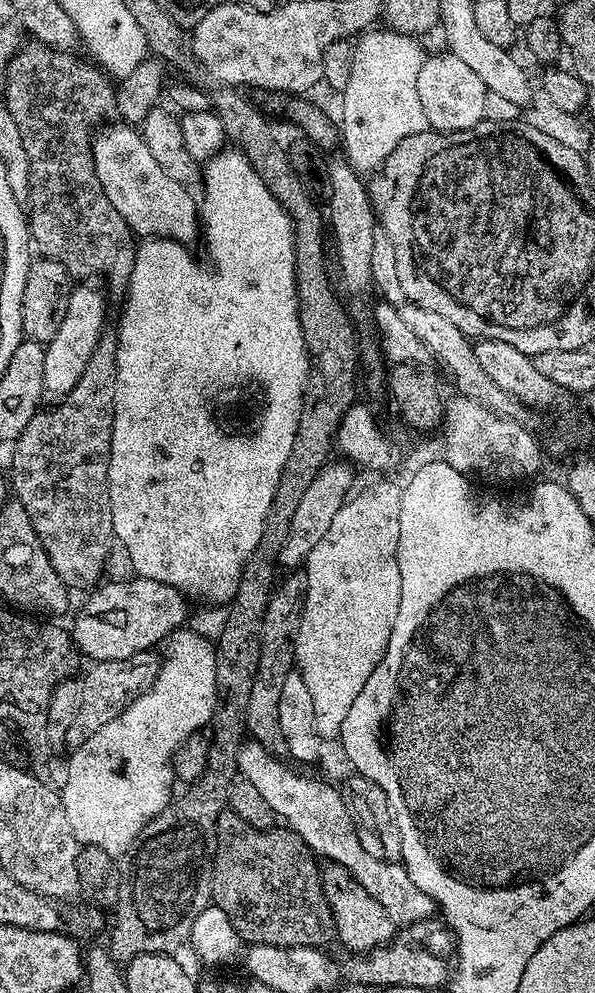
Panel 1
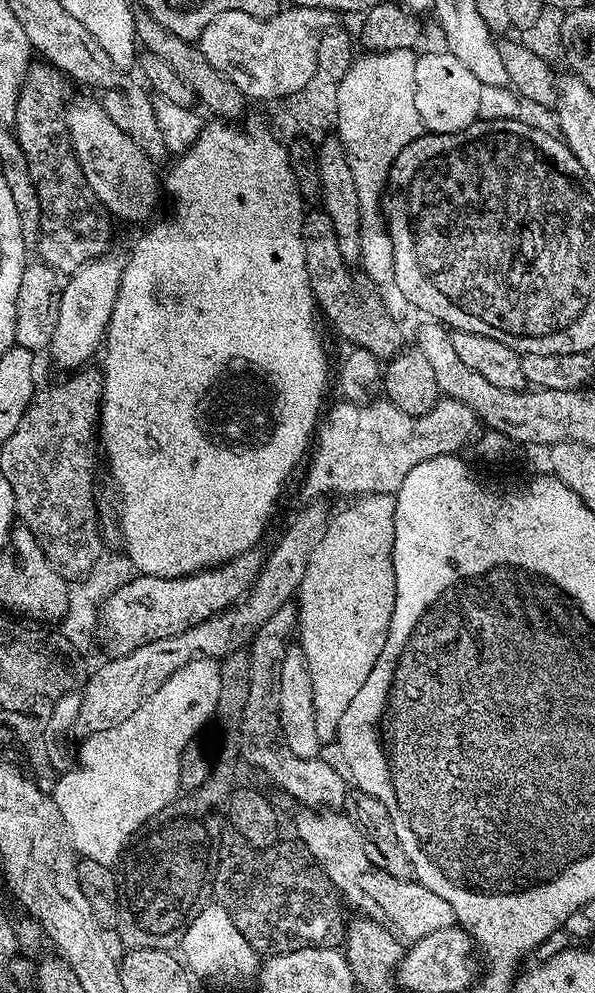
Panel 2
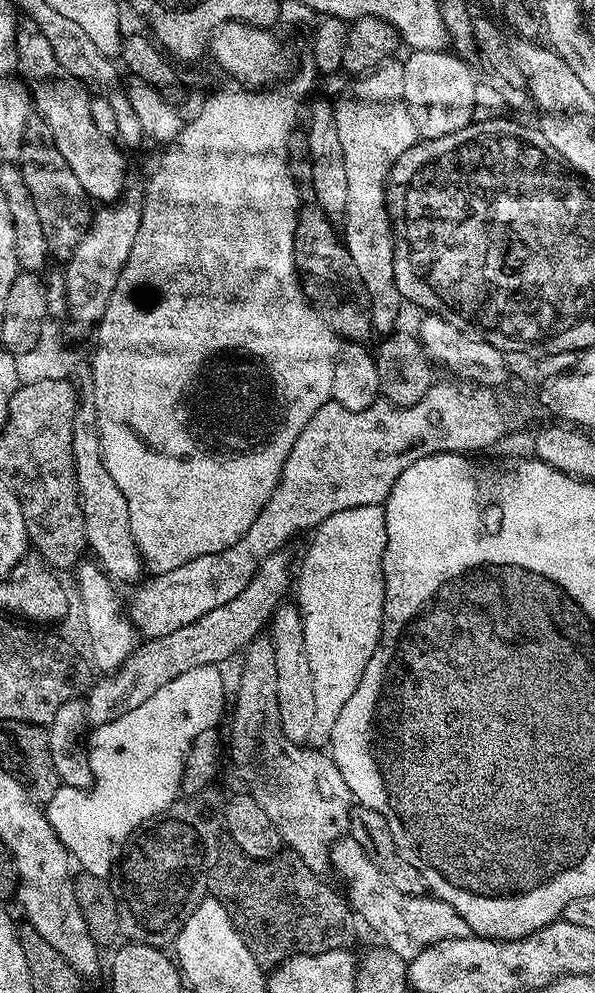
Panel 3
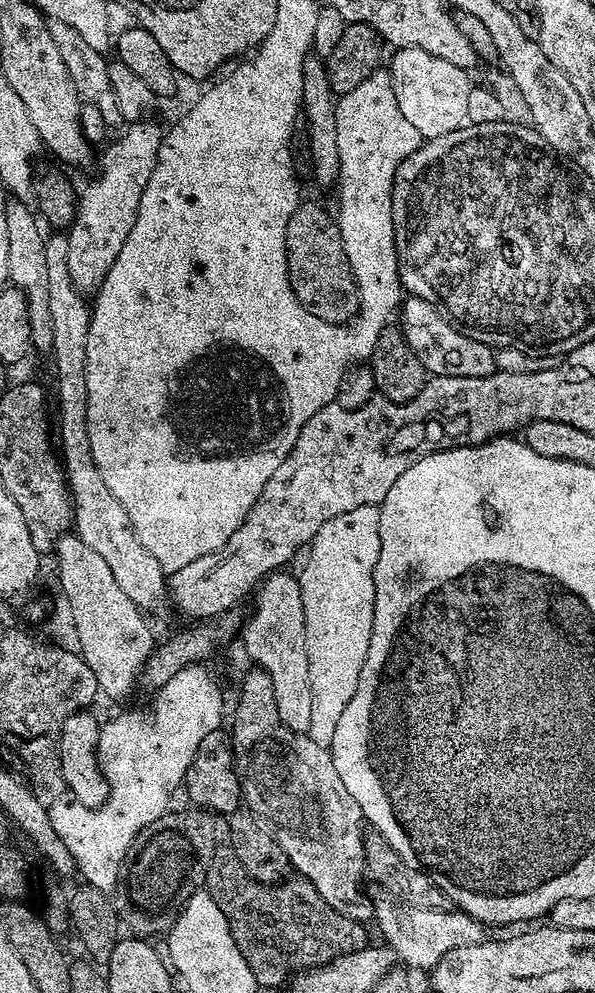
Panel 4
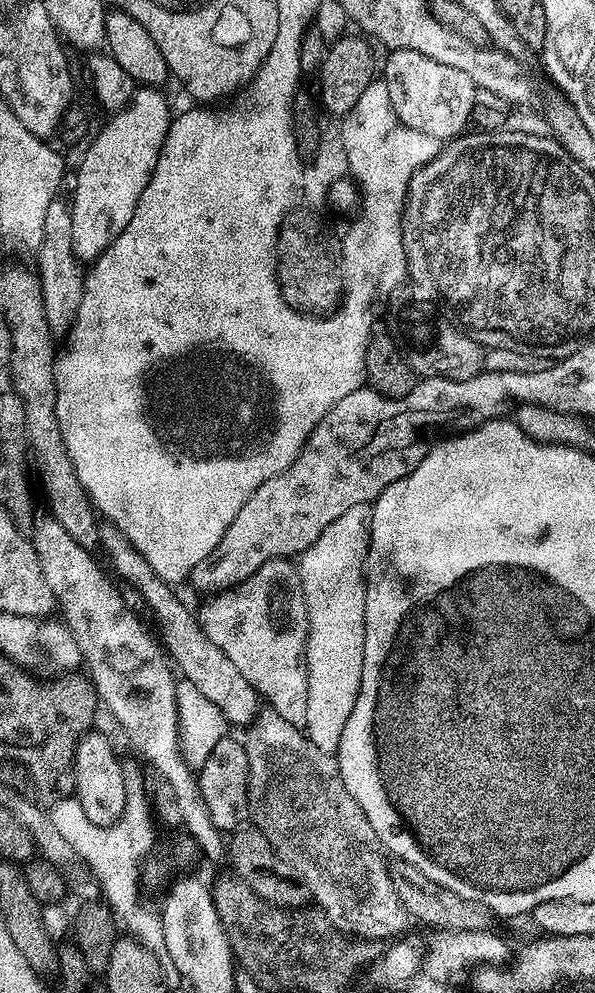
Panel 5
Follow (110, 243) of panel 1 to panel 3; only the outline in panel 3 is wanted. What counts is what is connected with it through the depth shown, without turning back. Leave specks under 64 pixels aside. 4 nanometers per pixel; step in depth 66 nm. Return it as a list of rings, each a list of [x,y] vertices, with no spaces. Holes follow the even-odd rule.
[[[36,140],[25,143],[18,157],[18,167],[26,182],[26,190],[30,190],[30,198],[34,198],[34,206],[38,209],[38,222],[42,222],[42,231],[46,234],[48,251],[53,257],[67,258],[82,242],[94,215],[93,205],[86,190],[82,190],[82,182],[74,175],[74,170],[66,166],[66,158],[58,154],[51,142]]]

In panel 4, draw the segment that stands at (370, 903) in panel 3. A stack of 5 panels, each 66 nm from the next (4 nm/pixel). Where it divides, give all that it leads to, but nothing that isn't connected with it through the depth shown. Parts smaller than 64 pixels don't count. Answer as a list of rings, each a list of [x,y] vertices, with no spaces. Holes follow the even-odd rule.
[[[392,898],[383,899],[375,901],[374,924],[380,927],[380,932],[384,935],[383,943],[401,961],[405,960],[403,963],[409,969],[431,970],[450,950],[458,946],[477,944],[486,938],[485,925],[466,912],[443,908],[415,908],[412,904],[397,902]]]

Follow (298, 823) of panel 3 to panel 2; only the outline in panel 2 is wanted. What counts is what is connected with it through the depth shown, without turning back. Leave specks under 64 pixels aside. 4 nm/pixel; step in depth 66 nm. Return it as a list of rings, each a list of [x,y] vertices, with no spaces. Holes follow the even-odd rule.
[[[295,603],[278,606],[278,610],[254,634],[250,643],[250,694],[246,698],[246,710],[242,710],[244,722],[244,753],[255,764],[261,765],[289,791],[297,801],[314,803],[317,806],[340,806],[344,803],[345,777],[335,772],[324,758],[298,758],[290,746],[284,744],[282,726],[278,718],[280,705],[280,679],[282,658],[288,653],[290,641],[297,631],[299,610]]]

